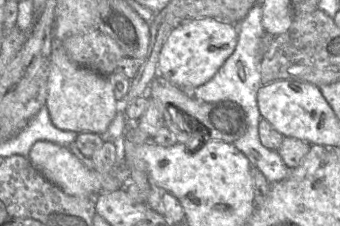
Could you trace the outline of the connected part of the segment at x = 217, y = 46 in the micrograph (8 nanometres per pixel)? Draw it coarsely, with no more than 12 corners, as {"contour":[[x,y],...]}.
{"contour":[[196,18],[175,27],[158,73],[177,87],[209,81],[233,53],[237,25]]}

